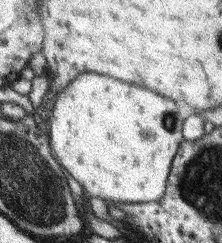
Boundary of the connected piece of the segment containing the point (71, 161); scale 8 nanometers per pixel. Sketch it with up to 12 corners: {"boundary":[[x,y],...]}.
{"boundary":[[84,72],[50,150],[90,198],[158,201],[188,112]]}

